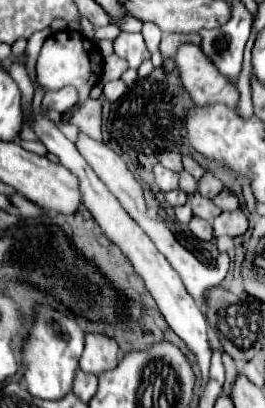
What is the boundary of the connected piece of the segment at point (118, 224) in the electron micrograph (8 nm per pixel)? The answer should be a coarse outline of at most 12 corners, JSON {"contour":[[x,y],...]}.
{"contour":[[53,121],[33,131],[81,181],[85,207],[123,251],[207,383],[207,321],[181,277]]}

